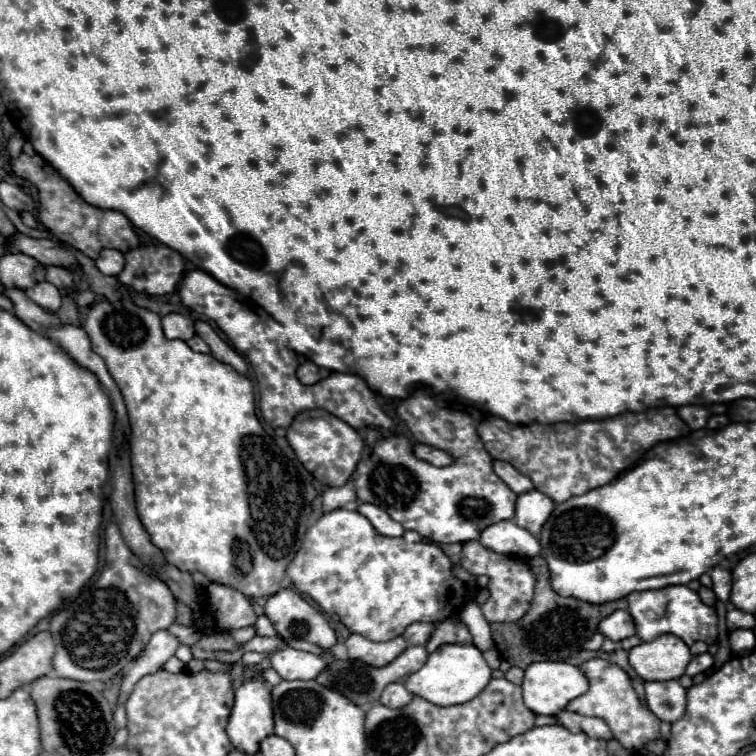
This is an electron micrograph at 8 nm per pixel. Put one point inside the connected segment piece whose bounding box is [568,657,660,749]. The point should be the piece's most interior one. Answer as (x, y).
(610, 696)

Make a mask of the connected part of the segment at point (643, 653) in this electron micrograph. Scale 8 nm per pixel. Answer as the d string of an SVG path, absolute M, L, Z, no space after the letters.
M660 635L650 643L630 649L630 665L644 681L680 679L690 659L688 645L676 635Z

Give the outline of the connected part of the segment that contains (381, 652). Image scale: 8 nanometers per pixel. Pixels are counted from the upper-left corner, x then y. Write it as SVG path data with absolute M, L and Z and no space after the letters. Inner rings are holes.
M352 633L346 639L346 647L348 647L350 659L360 659L368 665L384 667L390 661L394 661L408 647L408 641L404 641L404 637L394 637L390 641L376 643L376 641L370 641L370 639L362 637L362 635Z

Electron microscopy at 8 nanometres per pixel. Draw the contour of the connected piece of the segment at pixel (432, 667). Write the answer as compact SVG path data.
M448 643L436 649L434 653L428 655L426 663L422 669L412 673L406 681L406 689L434 705L440 707L450 707L450 705L460 705L468 703L474 699L492 679L492 669L488 667L484 655L470 643Z

